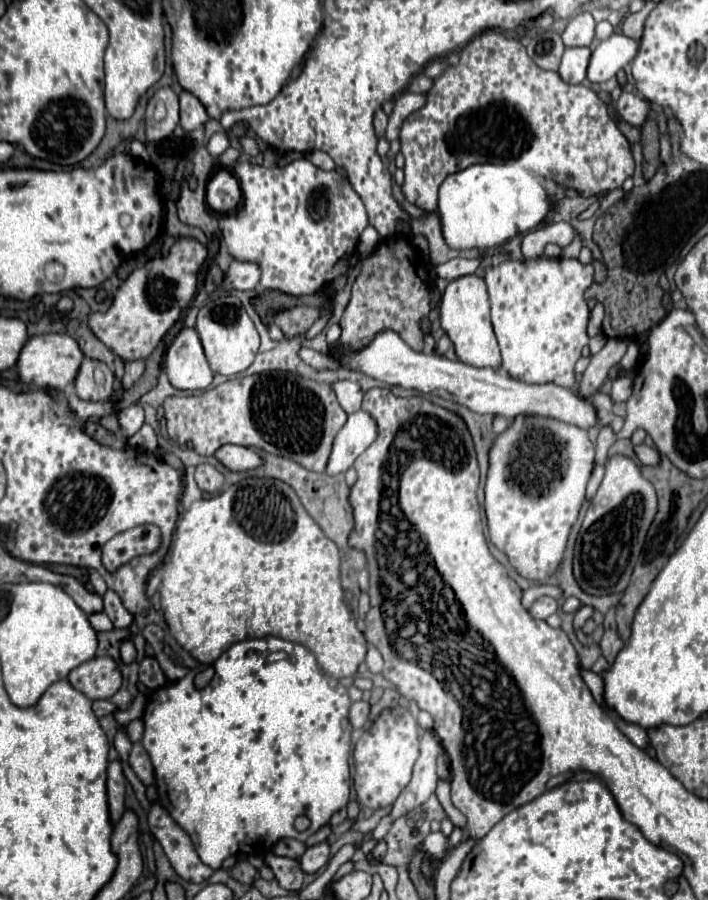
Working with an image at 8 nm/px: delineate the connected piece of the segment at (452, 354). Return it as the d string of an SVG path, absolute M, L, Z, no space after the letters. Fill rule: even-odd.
M446 333L442 335L442 339L440 339L438 345L436 345L436 353L438 353L438 355L444 355L444 357L448 357L448 359L456 359L456 351L454 351L452 341L448 339Z

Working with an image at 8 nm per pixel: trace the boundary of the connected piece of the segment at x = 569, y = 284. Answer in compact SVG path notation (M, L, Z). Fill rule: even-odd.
M538 257L538 259L528 259L524 263L520 261L504 261L496 267L490 267L486 273L484 273L484 281L488 285L488 295L490 295L490 305L492 305L492 325L494 325L494 333L496 333L496 339L498 339L498 345L500 345L500 353L502 353L502 363L500 363L500 369L506 371L510 377L516 377L524 383L576 383L576 373L574 373L574 365L576 361L582 357L582 349L588 345L588 333L586 333L586 325L588 325L588 305L586 305L586 299L584 299L584 291L594 283L594 267L592 265L582 265L580 261L576 259L544 259L544 257Z

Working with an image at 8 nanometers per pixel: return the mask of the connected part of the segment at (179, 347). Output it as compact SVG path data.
M184 327L166 353L168 379L176 389L200 391L210 387L212 369L204 357L204 349L196 329Z

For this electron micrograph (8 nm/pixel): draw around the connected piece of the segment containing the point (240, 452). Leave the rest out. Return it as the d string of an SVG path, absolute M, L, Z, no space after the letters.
M224 445L216 451L216 457L232 471L248 471L258 465L262 465L262 459L252 447L240 447L240 445Z

